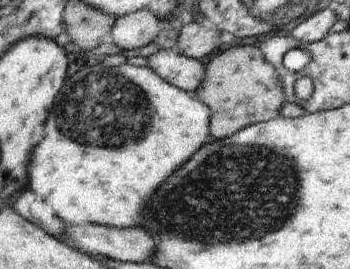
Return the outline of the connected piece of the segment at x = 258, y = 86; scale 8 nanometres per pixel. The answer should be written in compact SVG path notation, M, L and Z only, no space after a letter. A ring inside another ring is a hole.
M243 45L214 52L204 61L206 75L196 97L214 114L209 125L211 140L221 140L260 122L267 122L279 116L285 104L281 77L268 63L260 48Z

